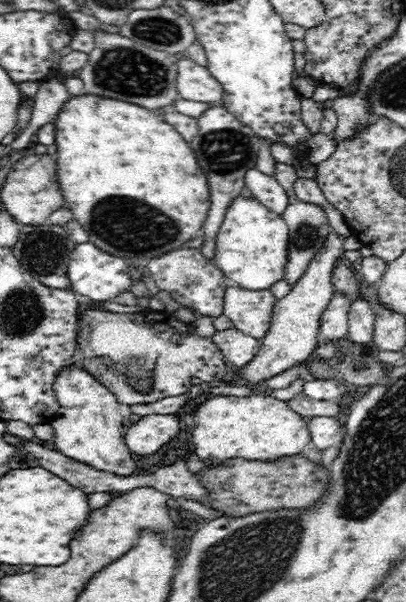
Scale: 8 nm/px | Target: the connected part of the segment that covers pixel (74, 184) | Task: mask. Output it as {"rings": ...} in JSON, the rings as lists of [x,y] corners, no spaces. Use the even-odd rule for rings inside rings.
{"rings":[[[96,94],[71,95],[66,104],[62,104],[60,112],[54,118],[54,127],[56,127],[55,144],[57,146],[57,163],[56,174],[59,190],[65,200],[66,208],[72,211],[73,218],[76,219],[82,228],[88,233],[89,241],[101,248],[104,252],[123,258],[125,260],[136,260],[142,258],[154,258],[174,249],[180,249],[185,246],[187,241],[198,235],[208,208],[210,208],[210,194],[208,194],[208,180],[204,174],[200,174],[200,166],[196,162],[194,152],[190,150],[190,146],[184,142],[184,138],[164,120],[160,120],[160,116],[156,116],[154,112],[140,108],[138,104],[122,102],[122,100],[110,100],[110,98],[102,98]]]}

